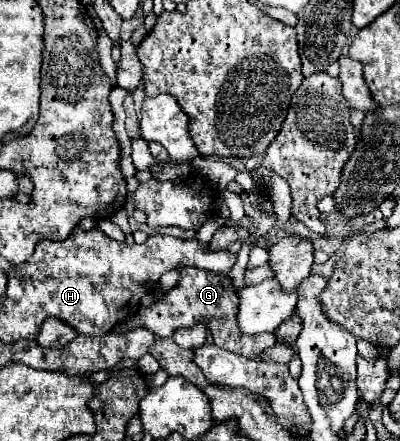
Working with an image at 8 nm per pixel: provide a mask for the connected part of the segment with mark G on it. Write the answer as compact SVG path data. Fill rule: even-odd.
M178 268L178 270L182 274L180 284L168 290L162 298L154 300L152 306L138 310L140 320L144 320L144 326L150 332L154 332L158 338L172 338L176 328L192 328L198 322L204 322L214 338L214 344L220 344L220 348L228 348L236 354L254 360L258 360L266 348L276 344L274 333L248 336L238 330L238 292L228 276L212 274L196 268Z

